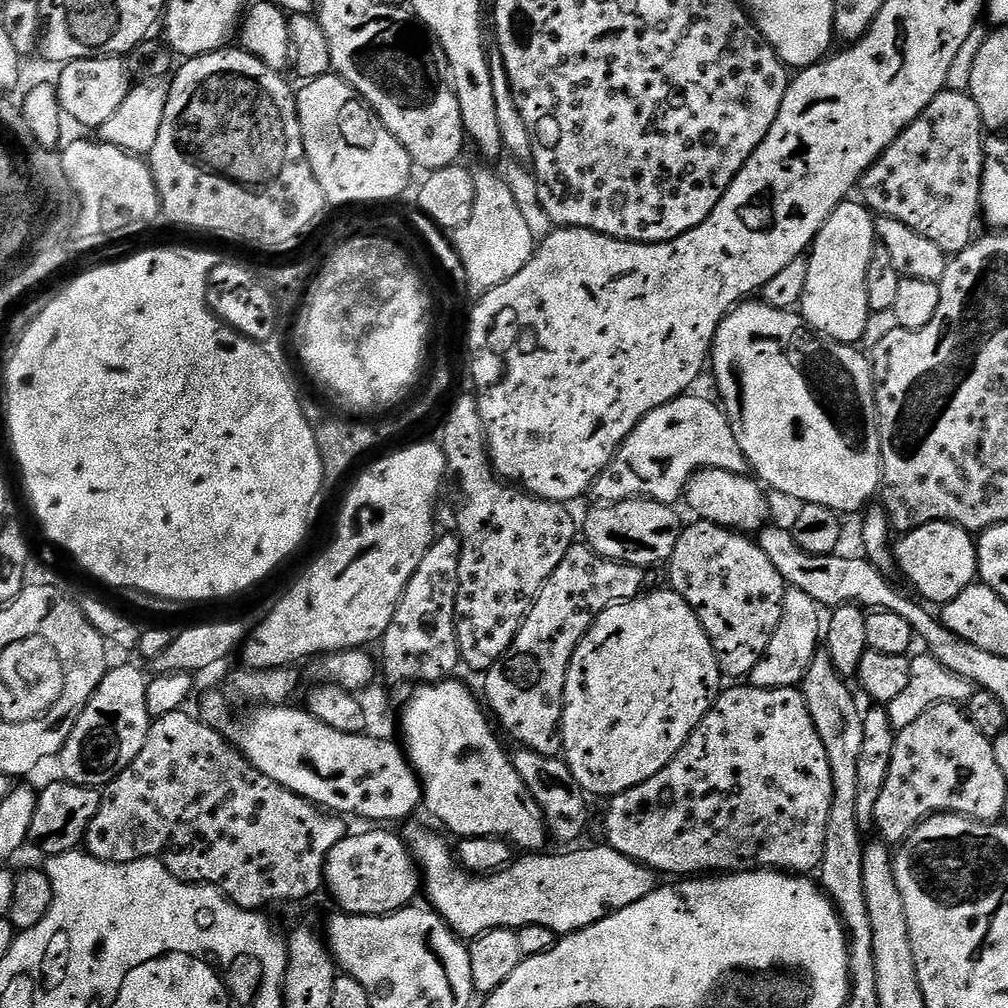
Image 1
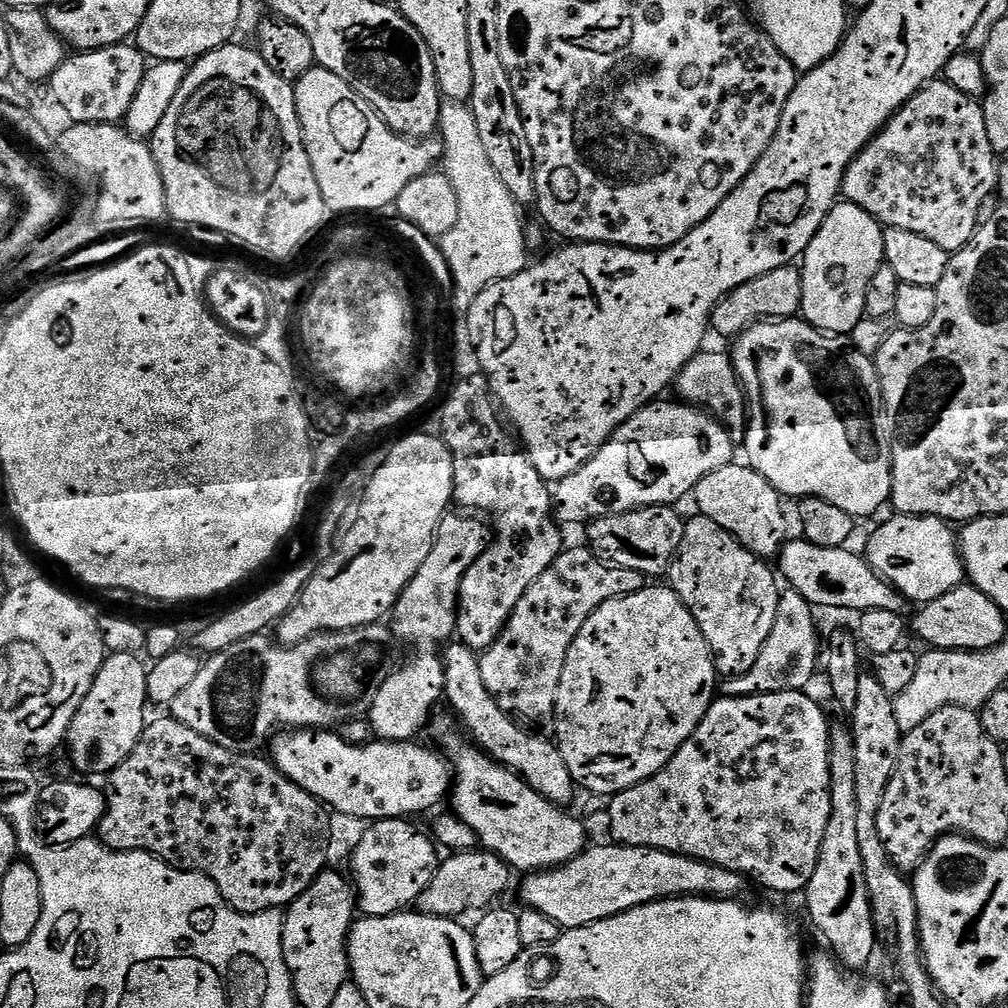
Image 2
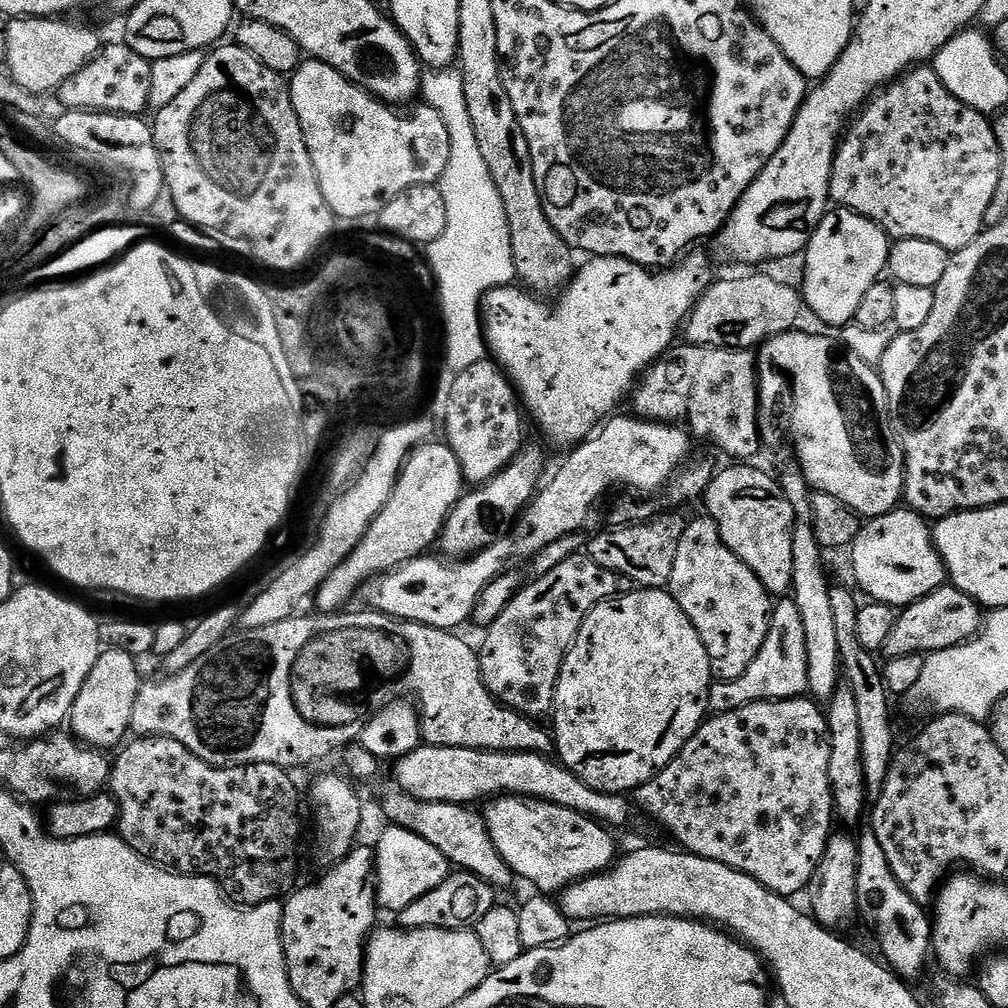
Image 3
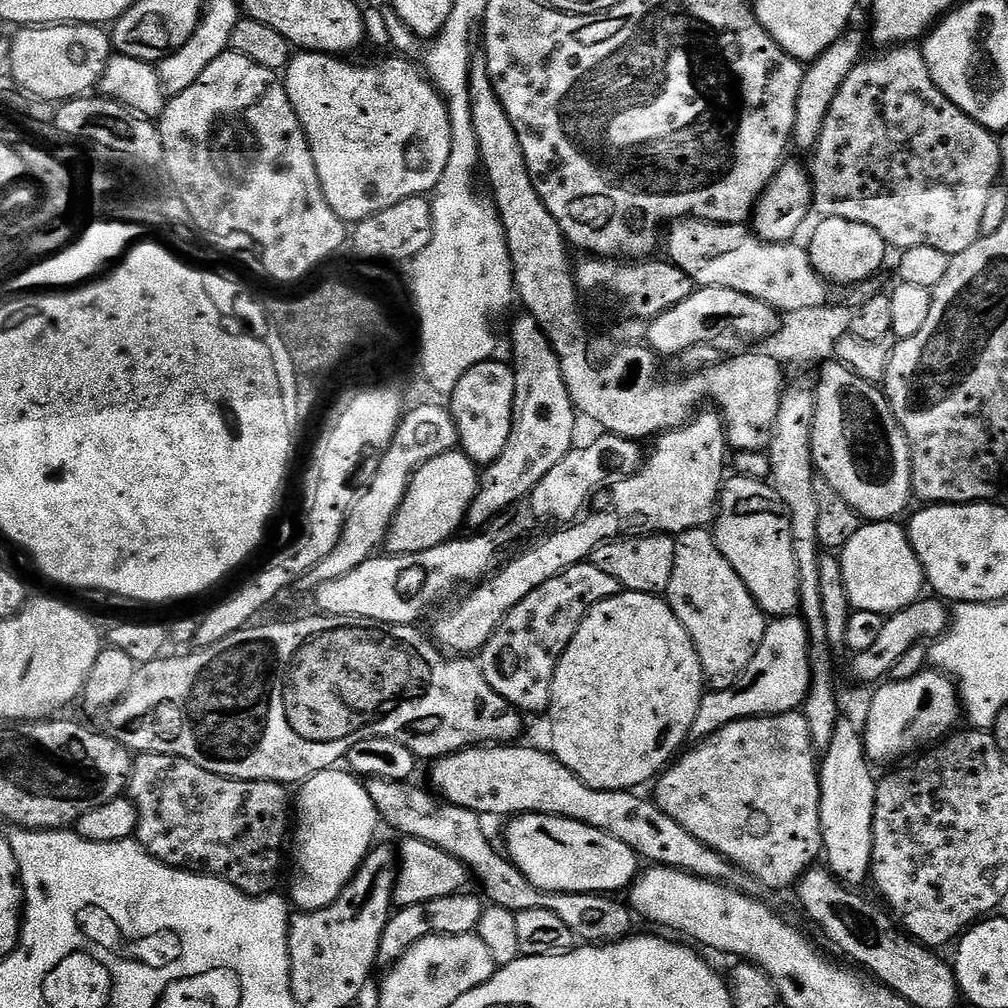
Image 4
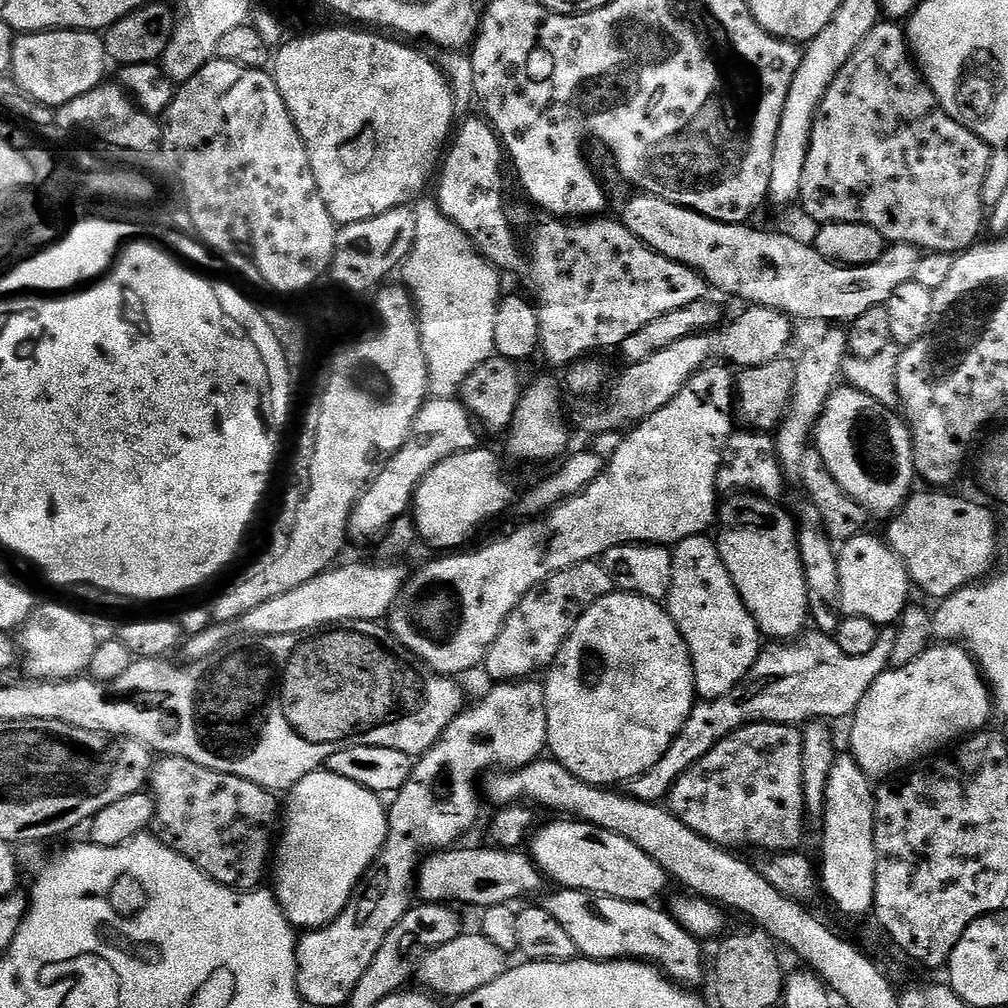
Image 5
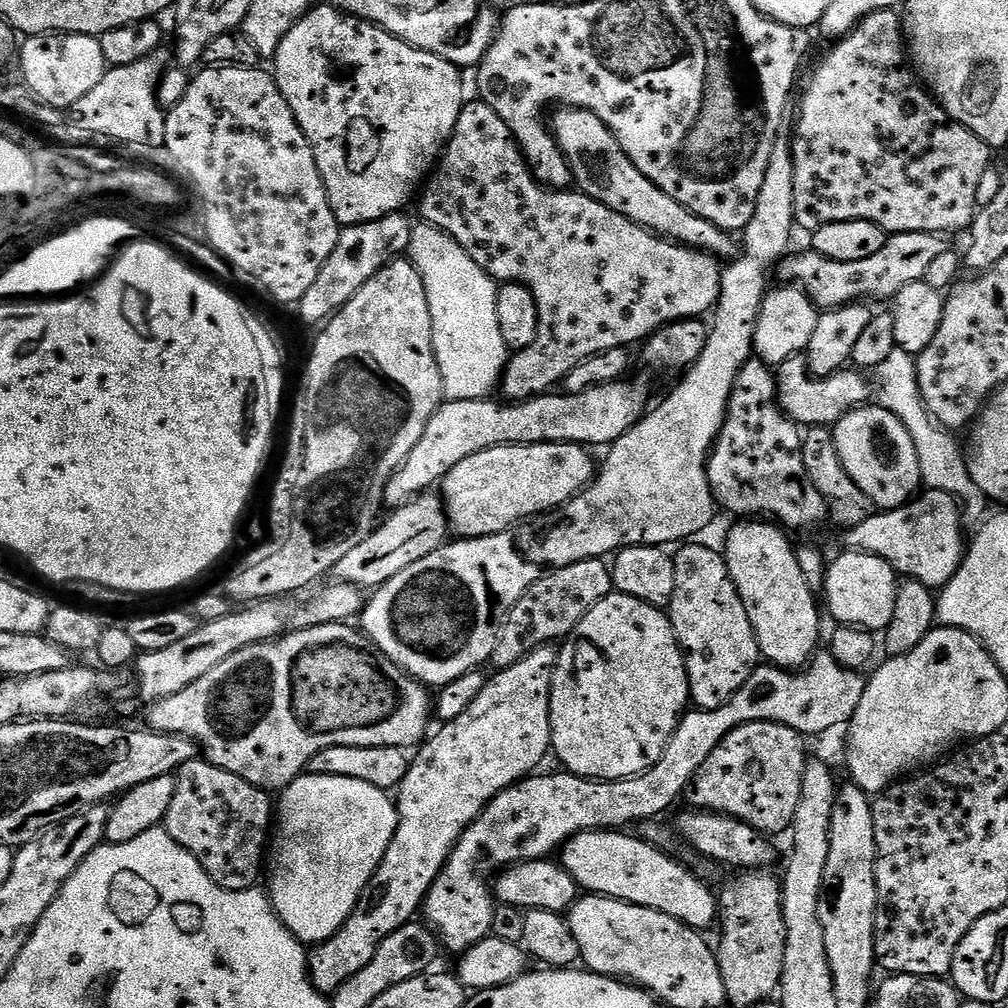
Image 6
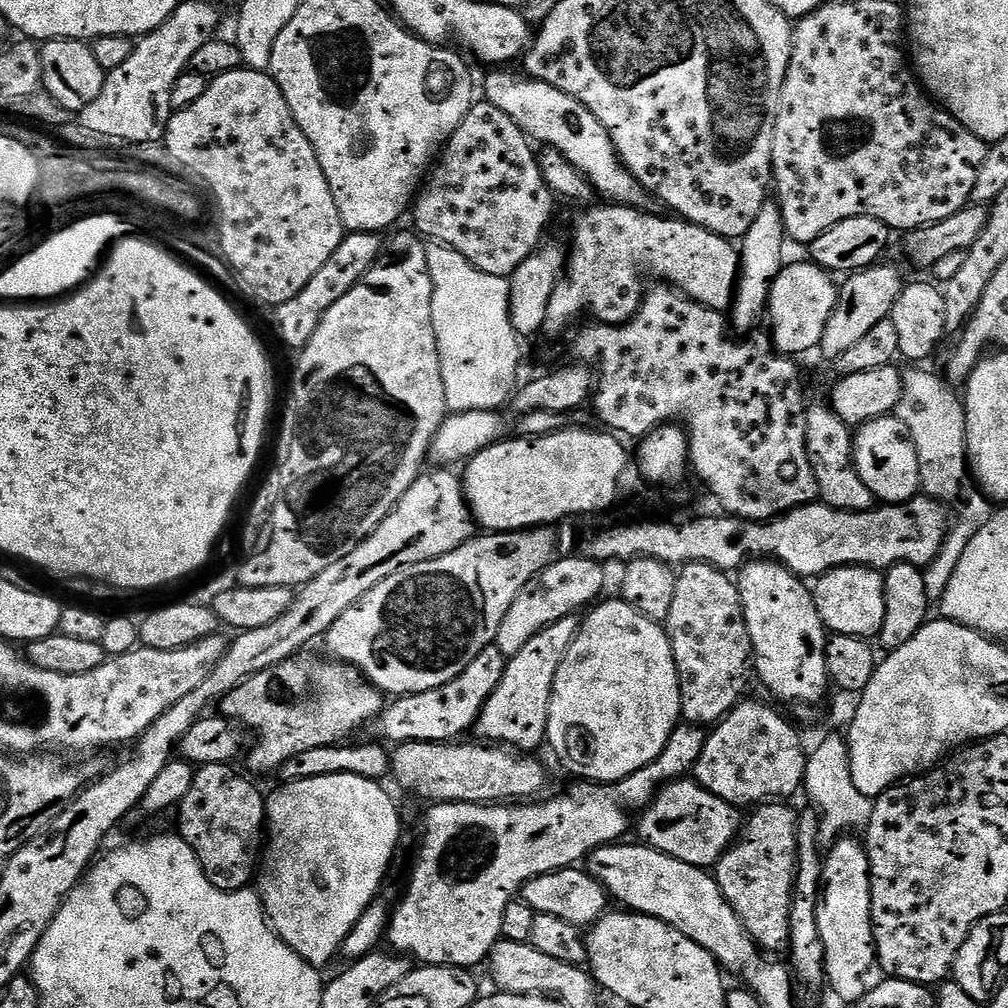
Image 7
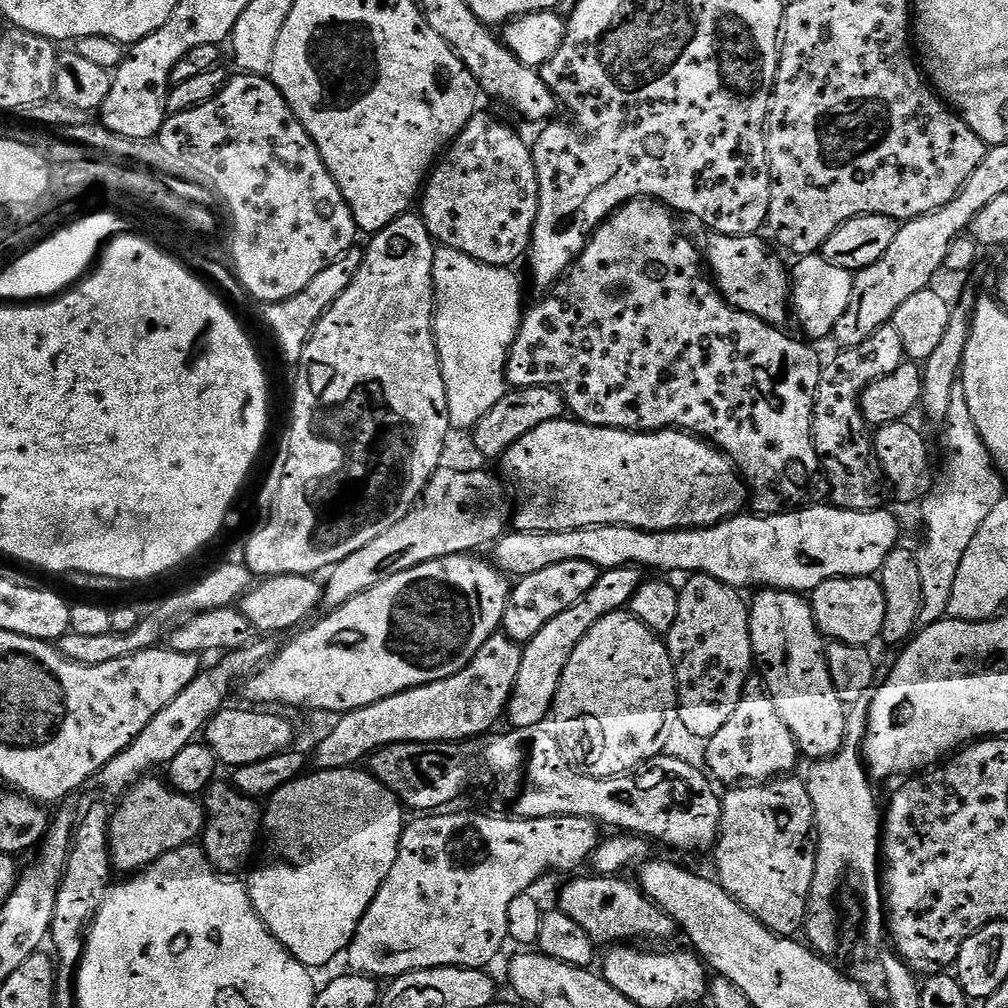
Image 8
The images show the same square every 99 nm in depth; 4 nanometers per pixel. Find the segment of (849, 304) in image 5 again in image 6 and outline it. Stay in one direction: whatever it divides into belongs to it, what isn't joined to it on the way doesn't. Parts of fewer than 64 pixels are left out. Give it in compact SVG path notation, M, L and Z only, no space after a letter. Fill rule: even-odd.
M561 107L557 112L560 113L550 120L550 128L579 191L602 202L602 206L610 206L614 214L622 214L622 218L630 218L630 222L649 228L666 240L675 240L677 244L709 252L717 258L733 255L733 233L724 232L718 226L706 222L706 218L674 202L670 194L654 186L654 182L650 182L650 178L646 178L646 174L642 174L642 170L630 162L626 150L622 150L618 138L606 126L606 122L602 122L602 118L590 110L580 108ZM893 232L885 239L882 250L878 250L878 254L873 254L871 258L861 258L858 262L838 262L817 252L805 250L801 256L795 256L795 254L785 256L778 265L778 276L780 272L781 278L784 279L781 281L785 285L802 286L806 295L820 310L841 308L847 304L872 300L888 302L898 294L898 290L902 290L902 286L910 286L910 282L923 280L926 269L933 264L934 258L938 258L938 254L949 251L950 244L944 240L947 239L943 235L934 232Z

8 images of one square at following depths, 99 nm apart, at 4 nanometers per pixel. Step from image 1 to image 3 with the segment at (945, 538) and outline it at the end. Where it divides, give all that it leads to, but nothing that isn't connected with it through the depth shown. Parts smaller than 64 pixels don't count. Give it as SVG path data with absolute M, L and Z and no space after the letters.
M907 506L871 517L856 535L856 541L850 546L851 552L855 587L860 587L869 601L888 604L897 610L918 602L918 598L926 598L926 594L941 587L946 580L944 560L932 541L929 521Z

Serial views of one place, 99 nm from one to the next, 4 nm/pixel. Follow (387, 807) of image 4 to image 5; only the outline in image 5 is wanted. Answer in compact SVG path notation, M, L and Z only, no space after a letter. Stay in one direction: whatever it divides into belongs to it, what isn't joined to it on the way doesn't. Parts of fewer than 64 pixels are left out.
M560 888L552 890L542 907L566 929L566 934L574 938L576 951L581 957L590 960L643 960L657 968L681 986L696 986L704 980L704 952L701 941L690 935L676 919L671 911L652 908L651 903L639 900L623 900L613 896L600 896L597 892L580 892L576 888Z

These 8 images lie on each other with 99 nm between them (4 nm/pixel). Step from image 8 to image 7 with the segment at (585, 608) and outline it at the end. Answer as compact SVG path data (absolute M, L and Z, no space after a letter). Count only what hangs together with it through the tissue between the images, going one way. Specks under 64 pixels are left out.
M579 615L562 618L562 622L554 622L554 626L542 630L542 634L526 642L526 646L522 646L518 654L510 657L502 674L502 682L498 682L498 690L490 694L478 721L478 732L484 735L481 737L485 741L511 746L524 754L535 753L535 748L545 743L554 678L581 623Z

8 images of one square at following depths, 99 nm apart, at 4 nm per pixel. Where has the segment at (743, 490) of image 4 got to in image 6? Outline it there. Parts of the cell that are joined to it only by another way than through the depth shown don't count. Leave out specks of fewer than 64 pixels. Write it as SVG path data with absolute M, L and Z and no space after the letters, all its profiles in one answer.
M744 518L729 530L728 541L725 542L724 548L722 547L722 555L730 578L738 590L738 598L742 598L742 606L746 606L746 614L750 614L750 626L754 626L761 657L771 667L800 670L821 647L820 612L822 616L822 608L818 603L817 593L810 590L802 574L802 566L798 566L797 549L792 548L791 542L784 535L786 535L785 529L775 523L765 522L760 518Z

